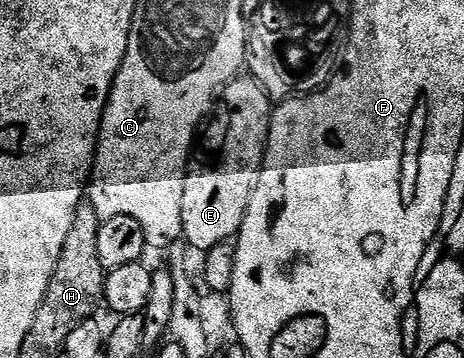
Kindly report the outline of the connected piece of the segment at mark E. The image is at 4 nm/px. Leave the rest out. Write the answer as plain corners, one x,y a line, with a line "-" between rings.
254,77
243,78
232,79
223,88
221,105
213,111
216,127
211,131
211,140
203,148
198,148
197,154
187,165
183,239
191,242
200,253
232,242
238,236
255,186
259,184
259,172
264,168
263,157
267,154
273,100

